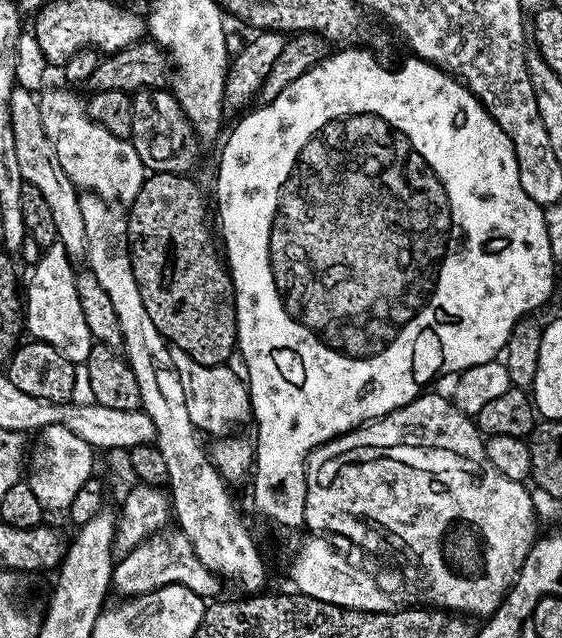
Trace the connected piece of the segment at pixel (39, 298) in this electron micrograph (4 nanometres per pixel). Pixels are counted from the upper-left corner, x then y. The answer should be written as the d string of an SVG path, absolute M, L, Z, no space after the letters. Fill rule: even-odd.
M56 242L42 249L39 261L33 266L31 281L25 284L25 332L31 340L40 340L53 350L65 354L76 366L86 365L93 337L77 298L76 265L68 256L65 246Z

